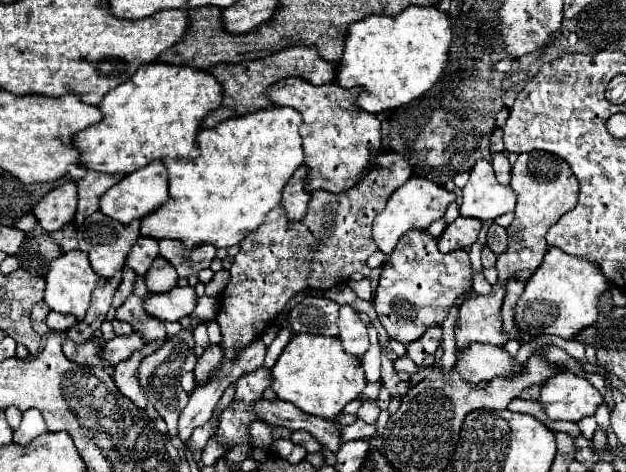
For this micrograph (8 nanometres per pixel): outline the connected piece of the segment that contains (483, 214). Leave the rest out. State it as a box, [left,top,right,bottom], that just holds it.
[461,160,517,222]

